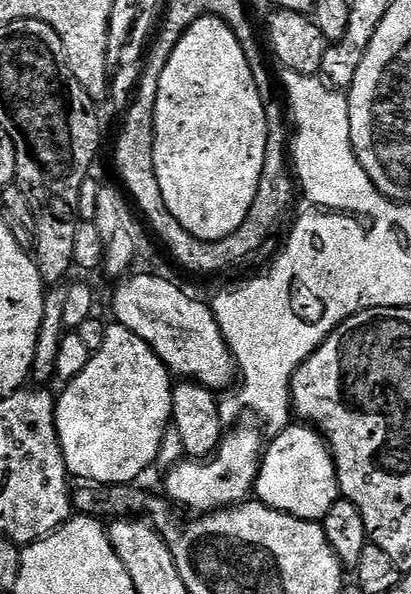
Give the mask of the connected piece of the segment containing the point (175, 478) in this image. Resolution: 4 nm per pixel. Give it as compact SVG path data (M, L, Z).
M256 426L254 427L241 427L230 435L228 432L208 461L178 463L166 474L169 476L165 479L164 494L174 504L177 502L181 507L194 507L194 512L197 513L212 513L222 507L246 502L254 494L263 458L263 442L261 443L263 435Z

